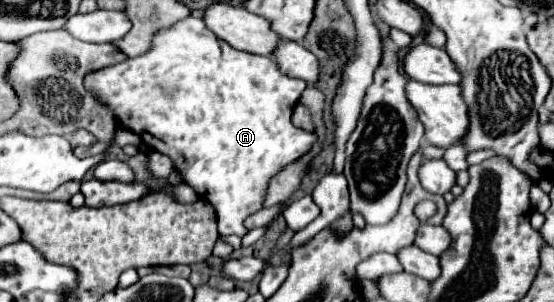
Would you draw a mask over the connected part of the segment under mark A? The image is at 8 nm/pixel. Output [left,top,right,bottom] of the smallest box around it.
[86,16,316,236]

